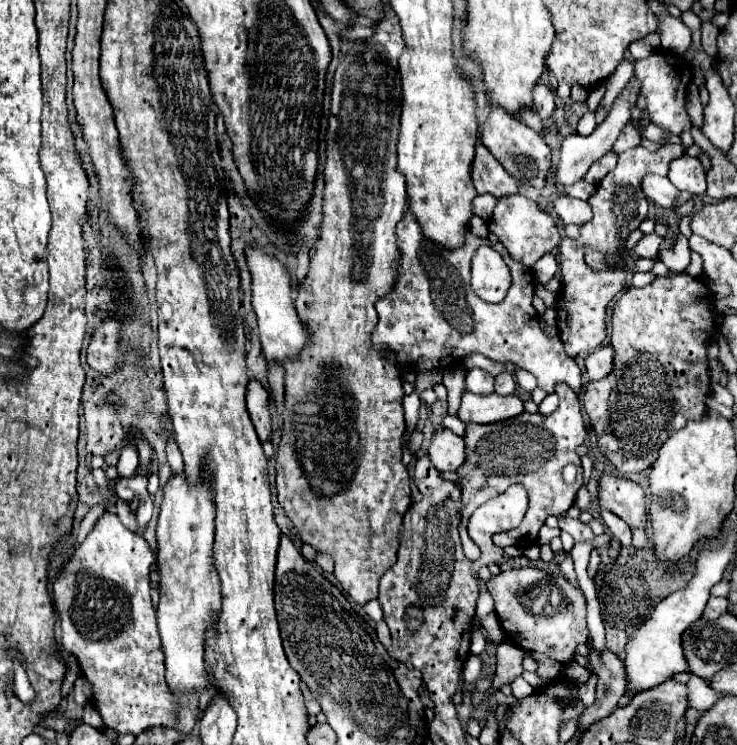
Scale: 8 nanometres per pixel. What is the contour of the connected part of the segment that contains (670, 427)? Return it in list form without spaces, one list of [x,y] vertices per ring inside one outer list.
[[[672,274],[670,278],[656,278],[650,286],[646,288],[636,288],[636,290],[630,290],[630,292],[624,292],[620,296],[620,300],[616,302],[614,306],[614,312],[612,312],[612,334],[610,334],[610,342],[612,342],[612,348],[614,348],[614,372],[606,378],[606,380],[600,380],[600,382],[590,382],[586,386],[586,392],[584,392],[584,410],[586,414],[590,416],[590,424],[598,436],[598,448],[600,452],[608,458],[608,462],[612,466],[616,466],[622,474],[632,474],[632,472],[644,472],[646,468],[650,468],[654,464],[654,460],[658,458],[658,450],[660,446],[680,428],[686,426],[688,420],[700,420],[704,414],[706,414],[706,398],[710,396],[712,392],[712,386],[710,386],[710,374],[708,374],[708,358],[706,358],[706,346],[708,342],[714,338],[714,332],[716,332],[716,318],[714,318],[714,302],[710,298],[710,290],[706,288],[704,282],[698,282],[698,278],[692,278],[688,274]]]

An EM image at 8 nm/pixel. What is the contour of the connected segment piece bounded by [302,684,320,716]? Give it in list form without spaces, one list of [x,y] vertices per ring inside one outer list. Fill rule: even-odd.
[[[302,684],[302,694],[304,694],[304,700],[306,700],[308,714],[310,714],[310,716],[316,716],[316,714],[320,712],[320,704],[318,704],[318,700],[310,694],[310,690],[306,688],[306,684]]]

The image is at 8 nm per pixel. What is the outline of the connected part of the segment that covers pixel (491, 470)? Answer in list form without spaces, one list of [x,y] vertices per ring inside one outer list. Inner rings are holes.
[[[558,384],[556,390],[562,390],[562,406],[556,408],[550,416],[538,414],[520,414],[504,422],[494,424],[466,424],[466,462],[458,470],[462,482],[458,484],[462,490],[462,514],[460,514],[460,540],[468,560],[478,560],[480,548],[470,540],[466,524],[470,514],[488,502],[490,498],[502,494],[510,484],[524,484],[530,496],[528,512],[514,532],[496,534],[492,540],[496,546],[516,546],[520,550],[534,546],[538,542],[538,532],[544,526],[548,516],[562,516],[574,504],[576,492],[582,486],[582,468],[580,458],[574,448],[583,444],[587,436],[587,428],[582,416],[582,408],[574,390],[566,388],[566,384]],[[566,464],[574,464],[578,468],[576,480],[566,484],[562,480],[562,468]]]

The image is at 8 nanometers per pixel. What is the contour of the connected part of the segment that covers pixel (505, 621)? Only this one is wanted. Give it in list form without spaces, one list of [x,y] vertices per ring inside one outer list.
[[[518,568],[492,576],[486,586],[494,598],[502,630],[514,646],[526,652],[544,652],[548,658],[568,664],[574,660],[576,646],[588,642],[586,598],[564,576],[552,576],[536,568]]]

